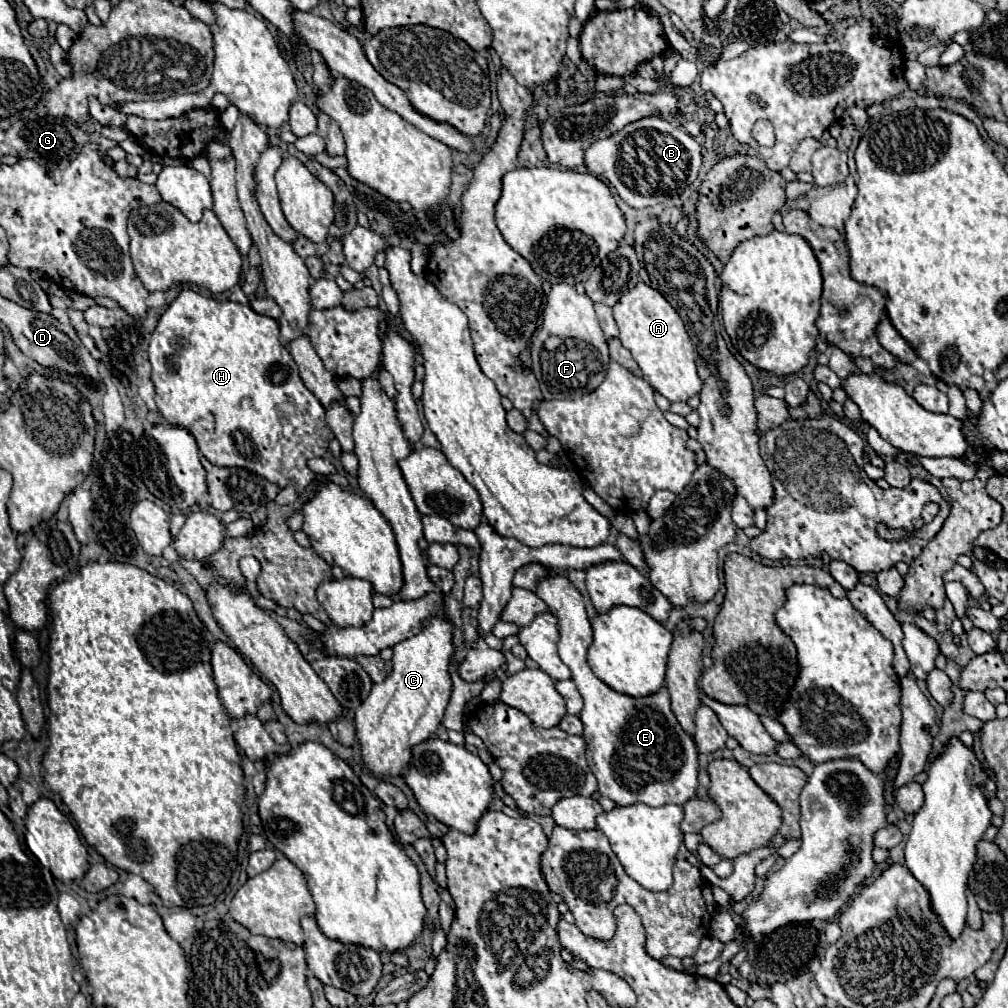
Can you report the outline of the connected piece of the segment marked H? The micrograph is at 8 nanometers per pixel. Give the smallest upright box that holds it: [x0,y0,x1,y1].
[148,289,334,493]

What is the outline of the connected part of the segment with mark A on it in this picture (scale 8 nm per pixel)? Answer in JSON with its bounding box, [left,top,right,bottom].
[612,281,702,401]

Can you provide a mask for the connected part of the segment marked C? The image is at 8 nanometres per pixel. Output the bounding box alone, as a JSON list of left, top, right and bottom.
[354,609,454,773]

